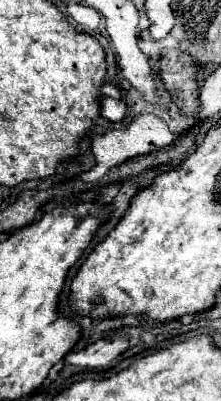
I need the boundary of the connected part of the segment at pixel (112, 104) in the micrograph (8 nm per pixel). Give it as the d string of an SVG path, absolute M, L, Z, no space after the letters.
M101 96L99 106L101 106L101 116L103 116L103 118L107 118L109 122L121 122L121 120L125 118L127 106L125 106L121 100Z

